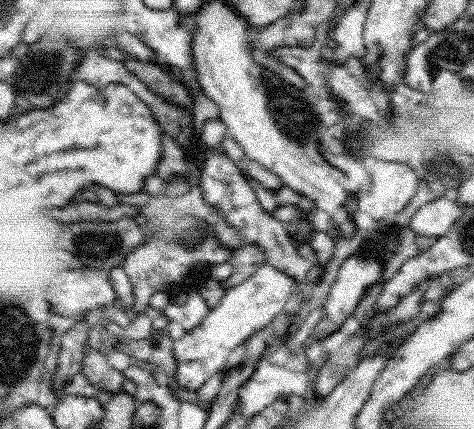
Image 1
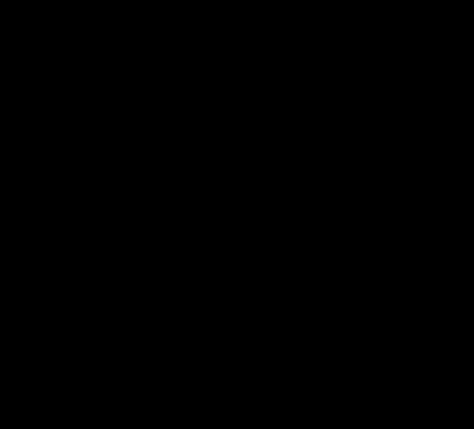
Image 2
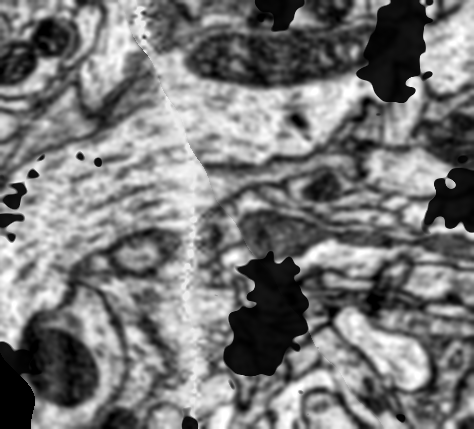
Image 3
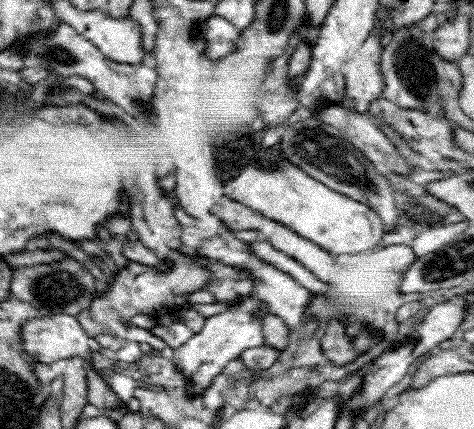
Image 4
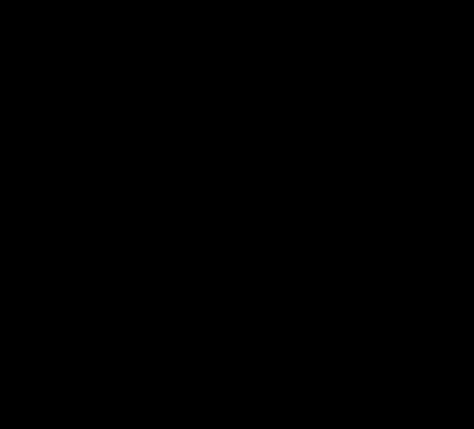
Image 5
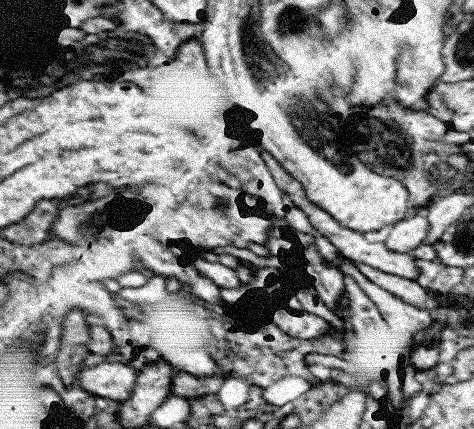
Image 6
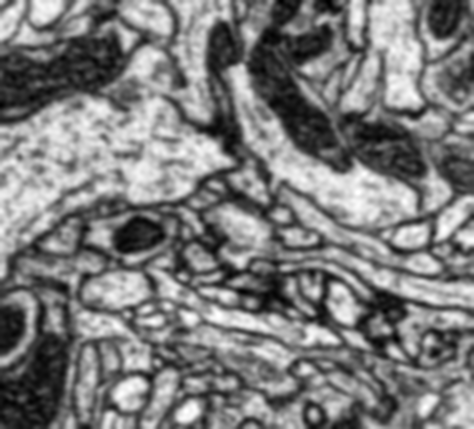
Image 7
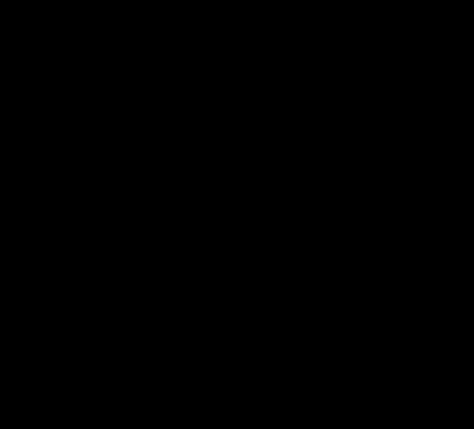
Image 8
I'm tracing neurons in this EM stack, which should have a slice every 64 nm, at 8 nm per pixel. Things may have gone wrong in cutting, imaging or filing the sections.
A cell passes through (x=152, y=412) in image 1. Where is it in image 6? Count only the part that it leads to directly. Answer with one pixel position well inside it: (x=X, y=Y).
(x=185, y=386)

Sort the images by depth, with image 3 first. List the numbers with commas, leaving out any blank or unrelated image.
3, 7, 6, 4, 1

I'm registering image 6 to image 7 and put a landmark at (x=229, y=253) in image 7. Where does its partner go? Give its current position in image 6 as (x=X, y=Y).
(x=233, y=234)

